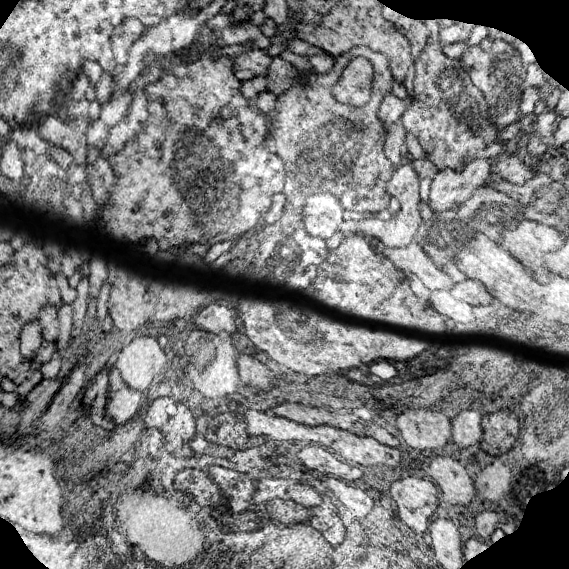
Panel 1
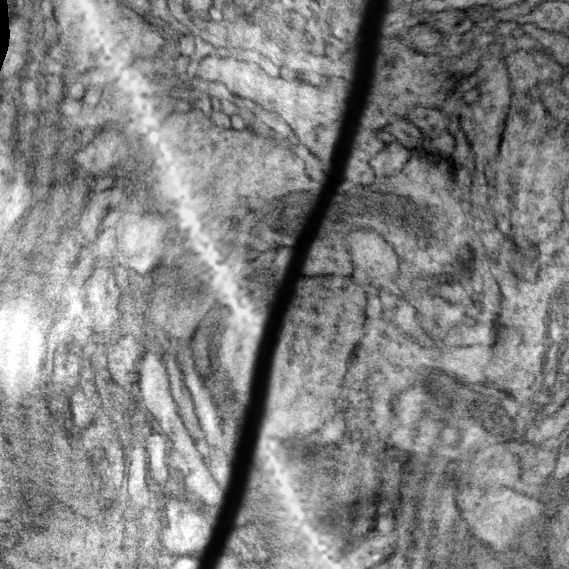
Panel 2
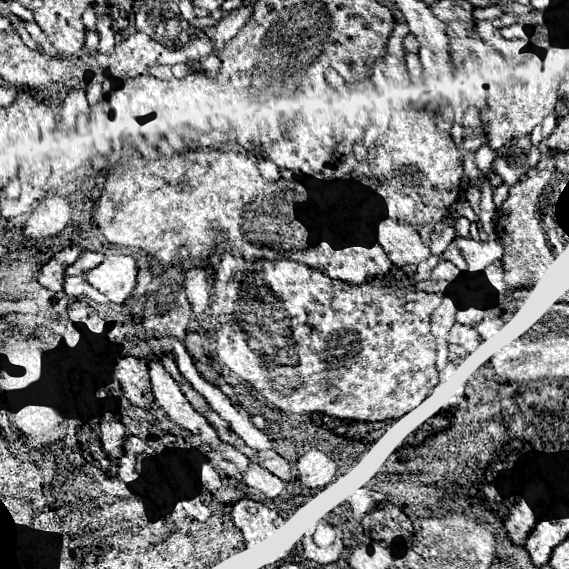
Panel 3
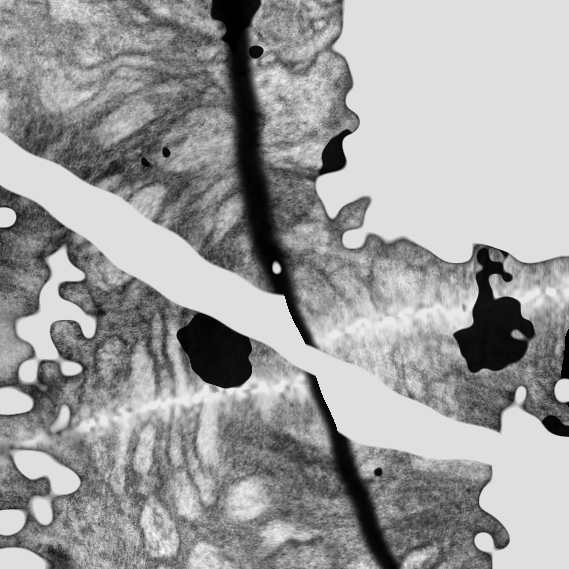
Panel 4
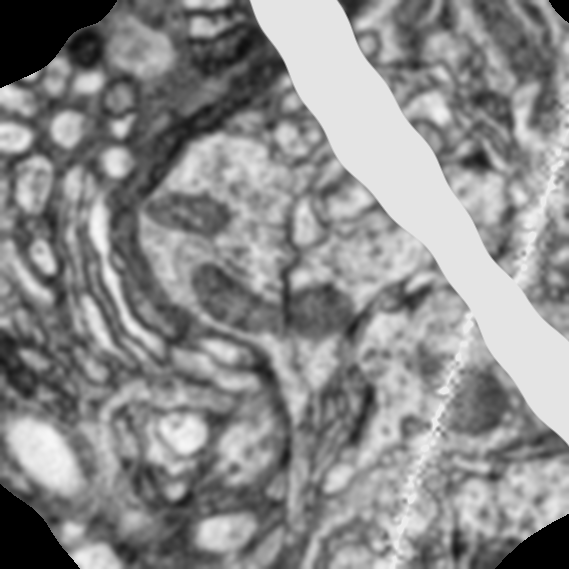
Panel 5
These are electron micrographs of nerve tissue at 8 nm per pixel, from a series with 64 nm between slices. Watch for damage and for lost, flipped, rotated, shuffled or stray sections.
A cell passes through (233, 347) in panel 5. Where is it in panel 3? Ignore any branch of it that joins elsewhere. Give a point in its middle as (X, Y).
(195, 280)

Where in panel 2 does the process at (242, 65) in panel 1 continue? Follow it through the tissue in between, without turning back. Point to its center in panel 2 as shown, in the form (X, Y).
(434, 123)

